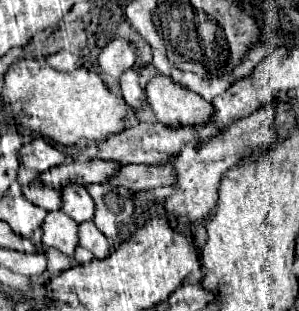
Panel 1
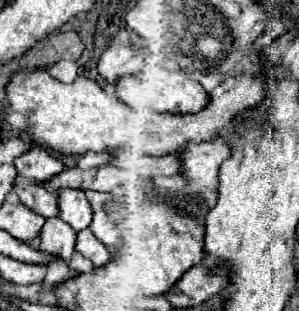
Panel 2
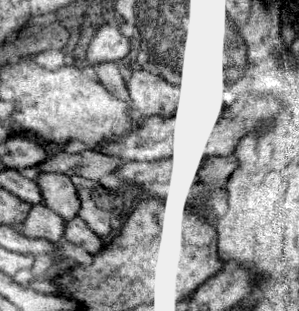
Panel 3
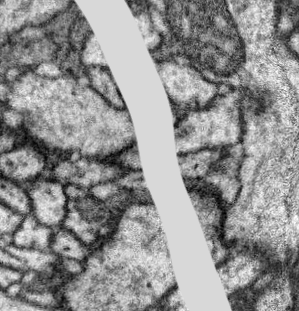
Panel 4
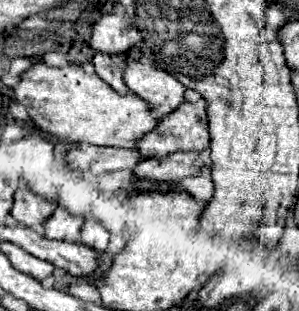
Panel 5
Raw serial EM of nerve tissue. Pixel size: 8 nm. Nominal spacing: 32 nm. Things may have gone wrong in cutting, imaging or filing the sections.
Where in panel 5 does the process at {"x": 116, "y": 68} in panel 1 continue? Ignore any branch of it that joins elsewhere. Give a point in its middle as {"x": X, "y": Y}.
{"x": 109, "y": 37}

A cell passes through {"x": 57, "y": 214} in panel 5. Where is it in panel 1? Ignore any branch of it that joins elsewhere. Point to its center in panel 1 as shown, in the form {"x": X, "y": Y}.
{"x": 60, "y": 233}

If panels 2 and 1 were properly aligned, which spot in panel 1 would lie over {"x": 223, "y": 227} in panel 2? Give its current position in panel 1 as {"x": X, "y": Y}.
{"x": 222, "y": 236}

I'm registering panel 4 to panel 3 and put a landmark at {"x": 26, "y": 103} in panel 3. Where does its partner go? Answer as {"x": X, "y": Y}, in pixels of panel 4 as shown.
{"x": 32, "y": 111}

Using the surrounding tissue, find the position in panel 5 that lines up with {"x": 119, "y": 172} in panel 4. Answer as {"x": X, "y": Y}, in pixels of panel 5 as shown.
{"x": 129, "y": 161}

